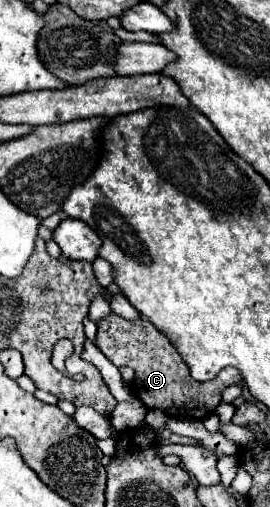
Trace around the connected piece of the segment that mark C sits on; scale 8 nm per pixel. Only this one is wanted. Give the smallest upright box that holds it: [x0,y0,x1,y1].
[96,314,242,420]

